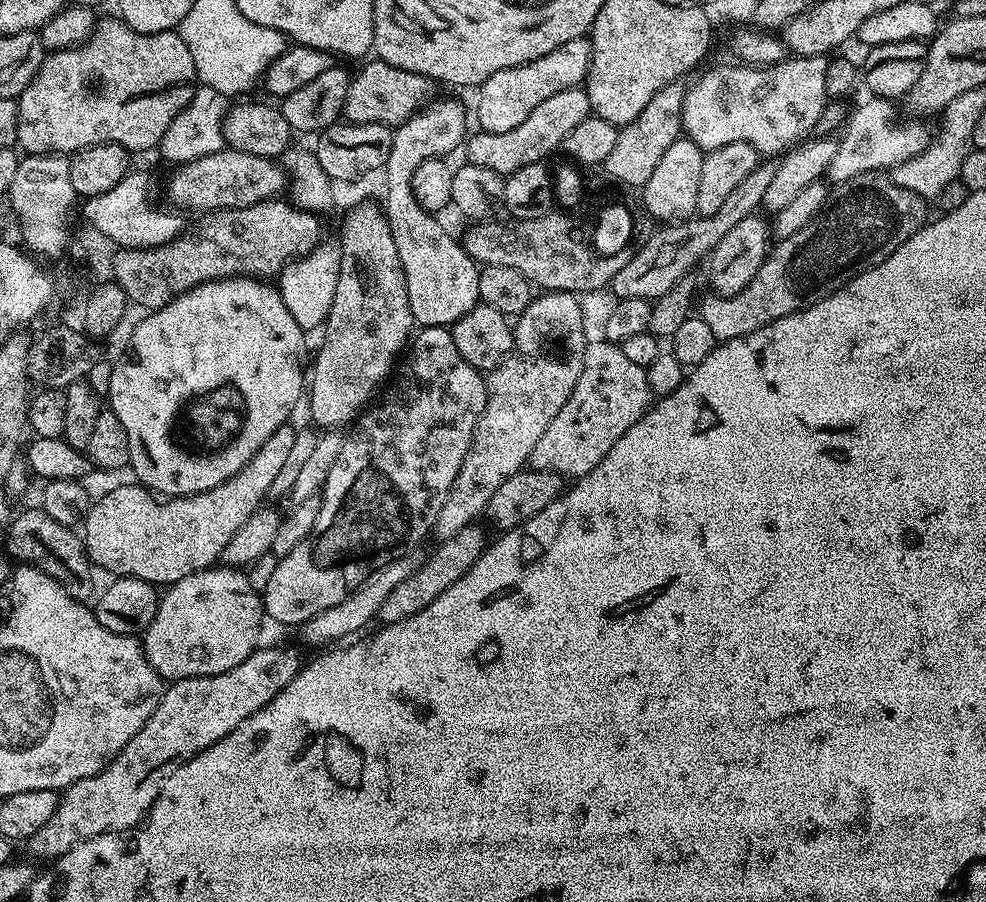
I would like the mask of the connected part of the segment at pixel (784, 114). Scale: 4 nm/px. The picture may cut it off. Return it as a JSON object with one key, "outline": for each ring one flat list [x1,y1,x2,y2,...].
{"outline":[[798,56,767,66,733,62,710,69,705,76,687,85,680,119,683,135,705,150,730,146,730,142,750,142,750,146,754,146,761,154,787,153,797,141,804,138,799,136,806,135,819,122,824,112,824,103,829,99,826,94,828,61,828,56]]}

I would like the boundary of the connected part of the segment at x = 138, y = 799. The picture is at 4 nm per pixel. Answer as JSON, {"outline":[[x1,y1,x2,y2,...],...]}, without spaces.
{"outline":[[263,648,251,652,237,668,229,672,217,676,195,676,169,683,162,694,158,710,154,710,154,714,146,718,146,726,142,726,142,730,138,730,138,734,134,734,134,738,130,738,130,742,122,746,120,753,101,772,90,778,82,778,63,789,58,810,54,810,54,818,50,818,50,822,46,822,46,826,42,826,38,834,27,840,26,848,38,859,52,862,57,856,66,854,66,850,70,850,78,842,101,836,103,832,127,833,135,829,148,815,162,786,170,778,170,774,174,774,174,770,190,762,190,758,194,758,202,750,214,746,214,742,226,738,226,734,230,734,234,726,250,718,250,714,262,710,262,706,269,704,296,677,302,667,302,660,290,649]]}

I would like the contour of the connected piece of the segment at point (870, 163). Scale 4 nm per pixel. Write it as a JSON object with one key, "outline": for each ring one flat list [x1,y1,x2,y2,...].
{"outline":[[868,98,865,104,860,104,852,112,852,117,848,120,848,133,844,137,839,137,836,153,831,159,826,176,833,184,844,184,848,180,852,180,858,174,866,174,867,172,879,172,881,170,891,170,895,164,901,164,910,158,916,156,924,148,926,143,926,135,920,128,907,128,904,124,896,122,896,116,892,113,894,106,891,99]]}

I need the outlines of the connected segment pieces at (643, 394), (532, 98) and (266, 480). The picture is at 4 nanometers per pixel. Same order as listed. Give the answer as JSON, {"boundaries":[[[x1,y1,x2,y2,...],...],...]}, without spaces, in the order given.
{"boundaries":[[[603,338,589,343,584,349,584,369,570,394,566,406,554,414,554,422,546,426,538,446,534,446,531,467,538,472,553,472,561,478,579,478,590,474,610,446,634,426,648,411,653,399,648,388,648,374,642,366,634,366,622,354,619,343]],[[579,36,574,38,574,42,566,42,561,48,550,50,550,54,542,54,542,58,534,58,534,62,510,66,506,70,498,70,498,74,490,74,490,78,486,78,486,82,479,85,475,93,479,131,506,134,506,130,514,130,514,126,526,122,526,117,536,107,542,106,546,98,562,94,562,90,581,87,588,78,591,57,591,43]],[[286,423,274,430,250,463,214,490,160,499,139,482,110,489,93,503,82,525,88,559,97,569,112,572,108,574,113,577,133,576,157,586,174,585,190,574,213,567,223,557,226,542,242,530,242,522,268,500,270,485,294,447,297,429,292,427]]]}

